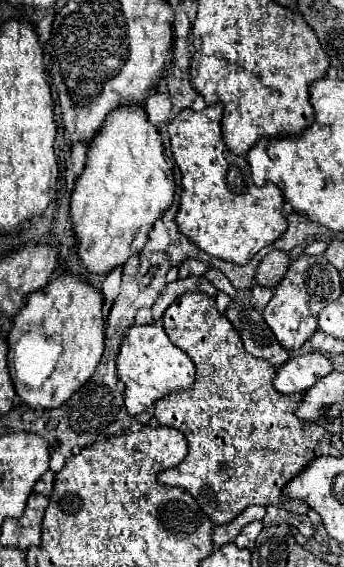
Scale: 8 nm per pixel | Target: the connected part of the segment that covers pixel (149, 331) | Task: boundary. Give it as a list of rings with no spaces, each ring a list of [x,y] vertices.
[[[146,324],[146,326],[132,326],[128,336],[124,338],[118,358],[116,358],[116,372],[120,380],[126,384],[124,402],[130,414],[142,414],[150,404],[164,398],[166,394],[182,388],[190,388],[194,384],[196,368],[186,352],[174,346],[168,340],[168,334],[162,326]]]

